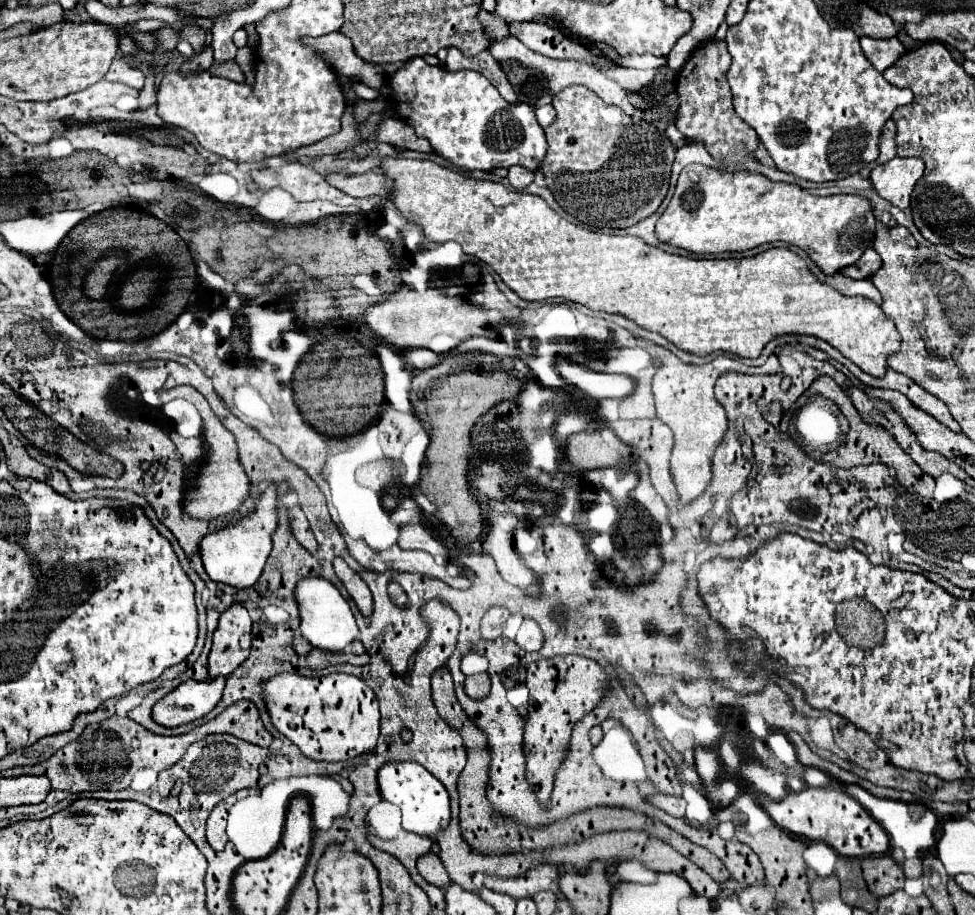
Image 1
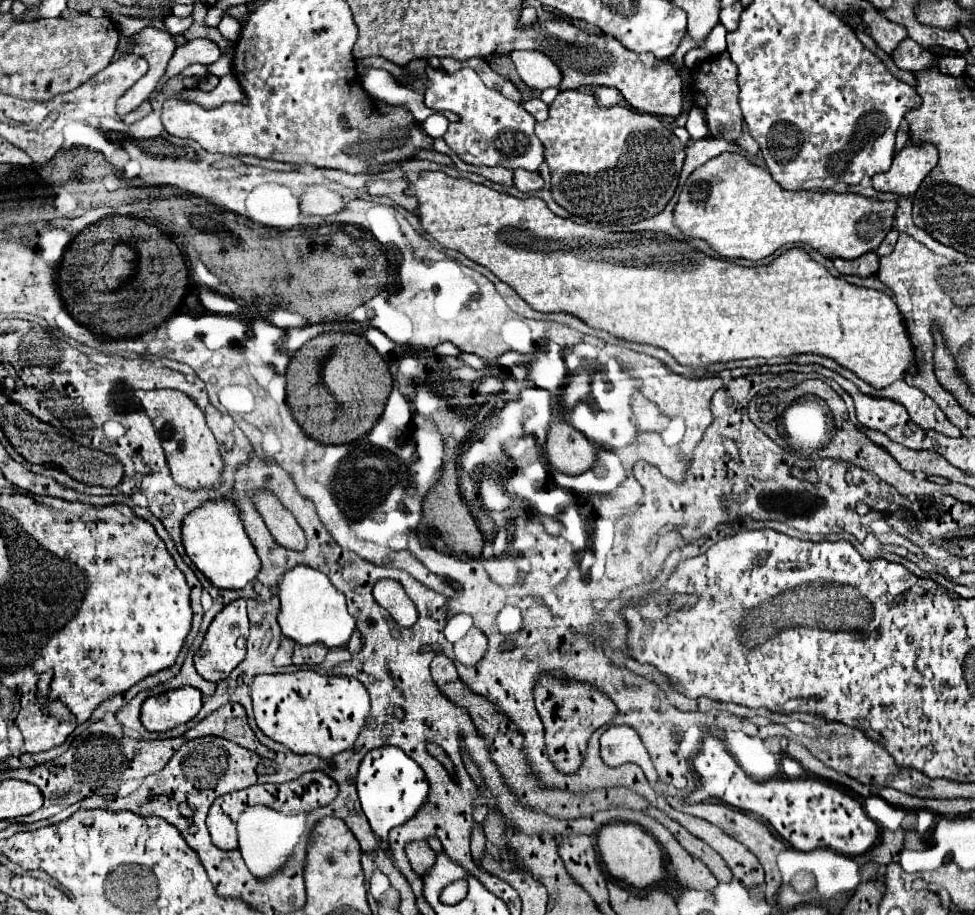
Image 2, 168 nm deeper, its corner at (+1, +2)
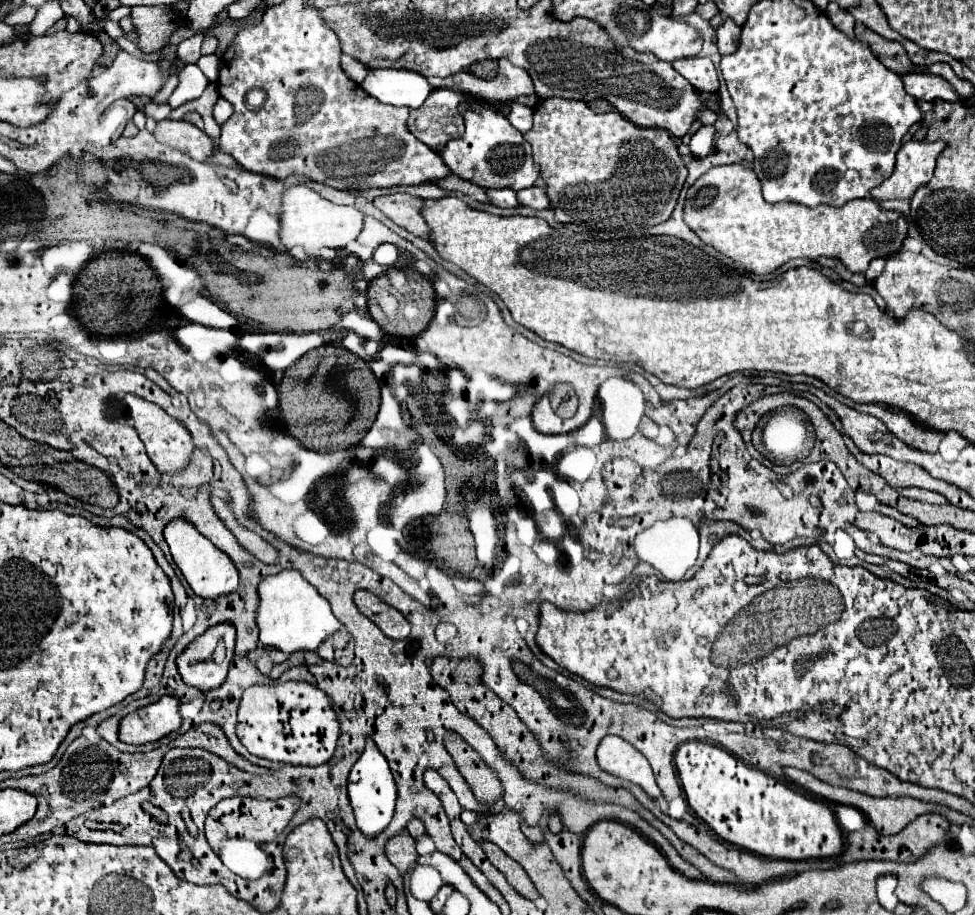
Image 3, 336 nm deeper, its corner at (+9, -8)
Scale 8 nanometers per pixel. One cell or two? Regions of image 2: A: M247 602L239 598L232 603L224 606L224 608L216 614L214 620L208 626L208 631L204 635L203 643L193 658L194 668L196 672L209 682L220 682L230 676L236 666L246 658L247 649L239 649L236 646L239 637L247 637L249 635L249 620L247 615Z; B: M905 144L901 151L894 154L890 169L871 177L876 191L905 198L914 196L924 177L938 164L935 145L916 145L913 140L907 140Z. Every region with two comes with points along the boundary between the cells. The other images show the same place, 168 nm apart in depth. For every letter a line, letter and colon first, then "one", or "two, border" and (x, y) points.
A: one
B: one

